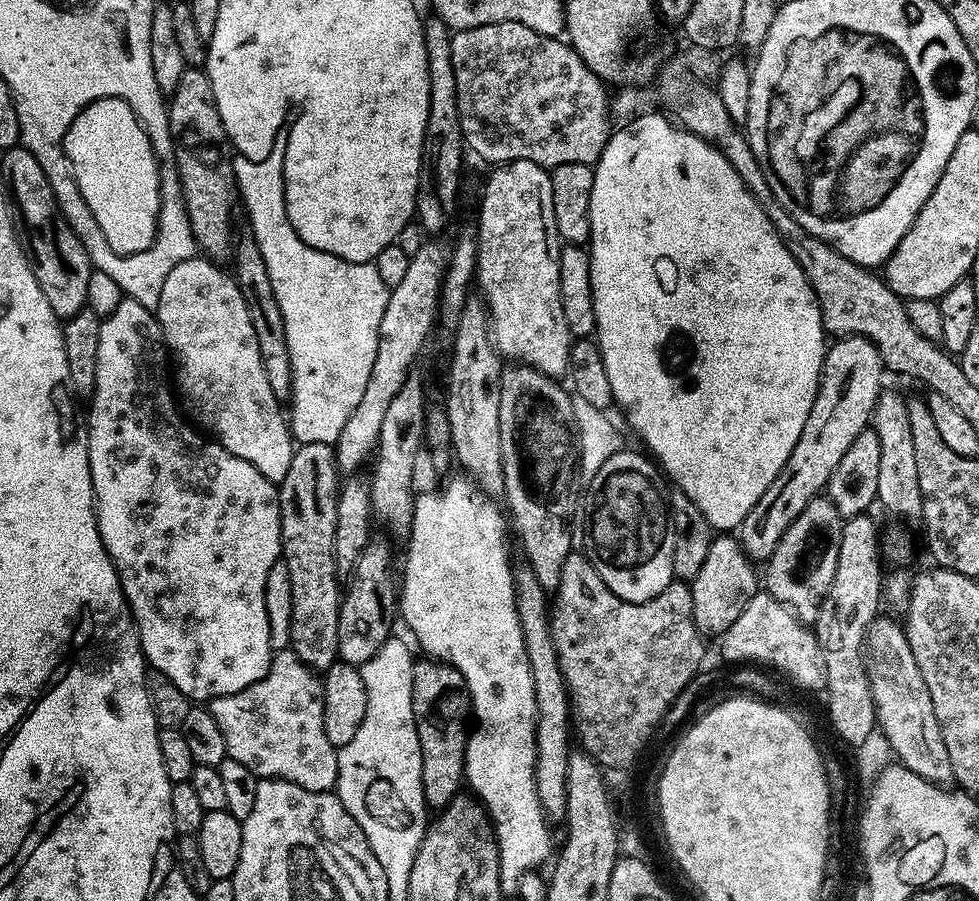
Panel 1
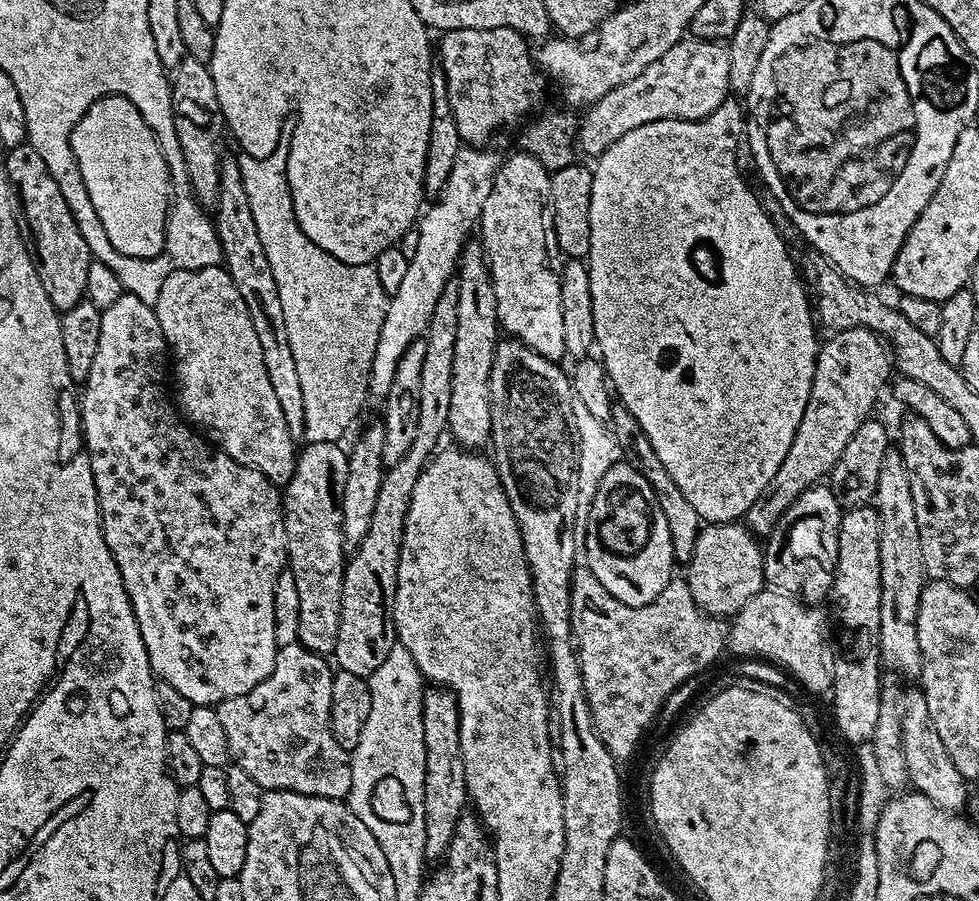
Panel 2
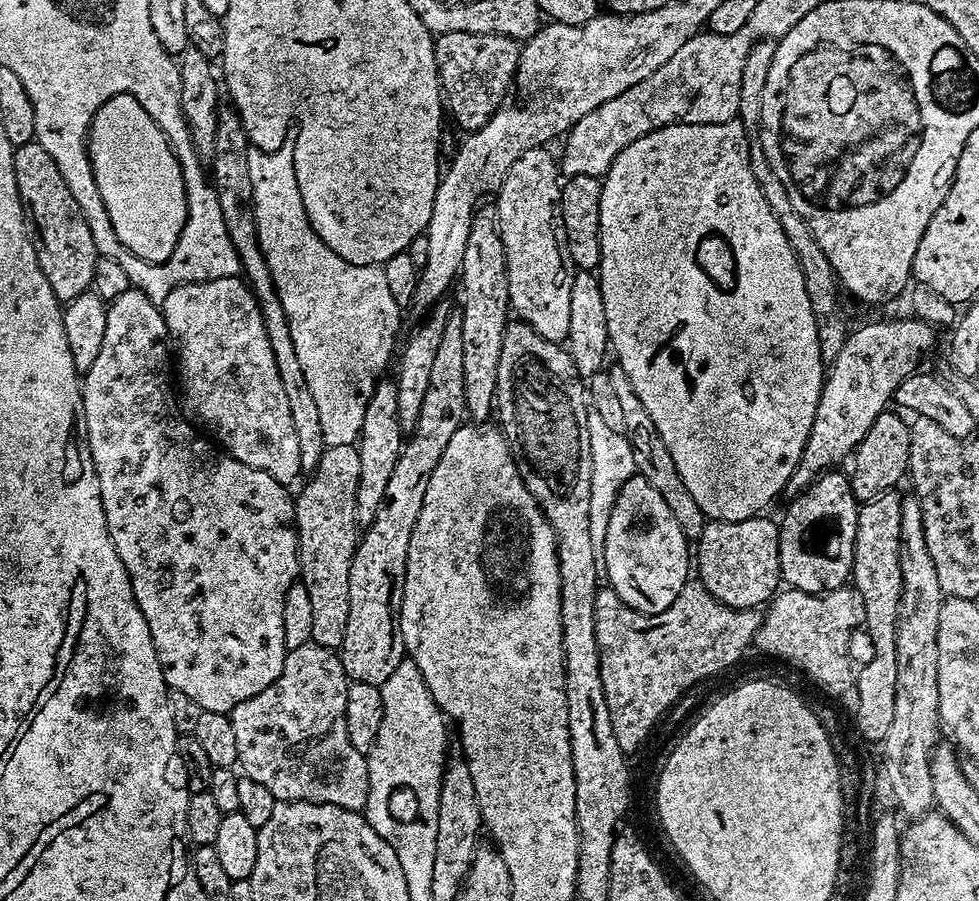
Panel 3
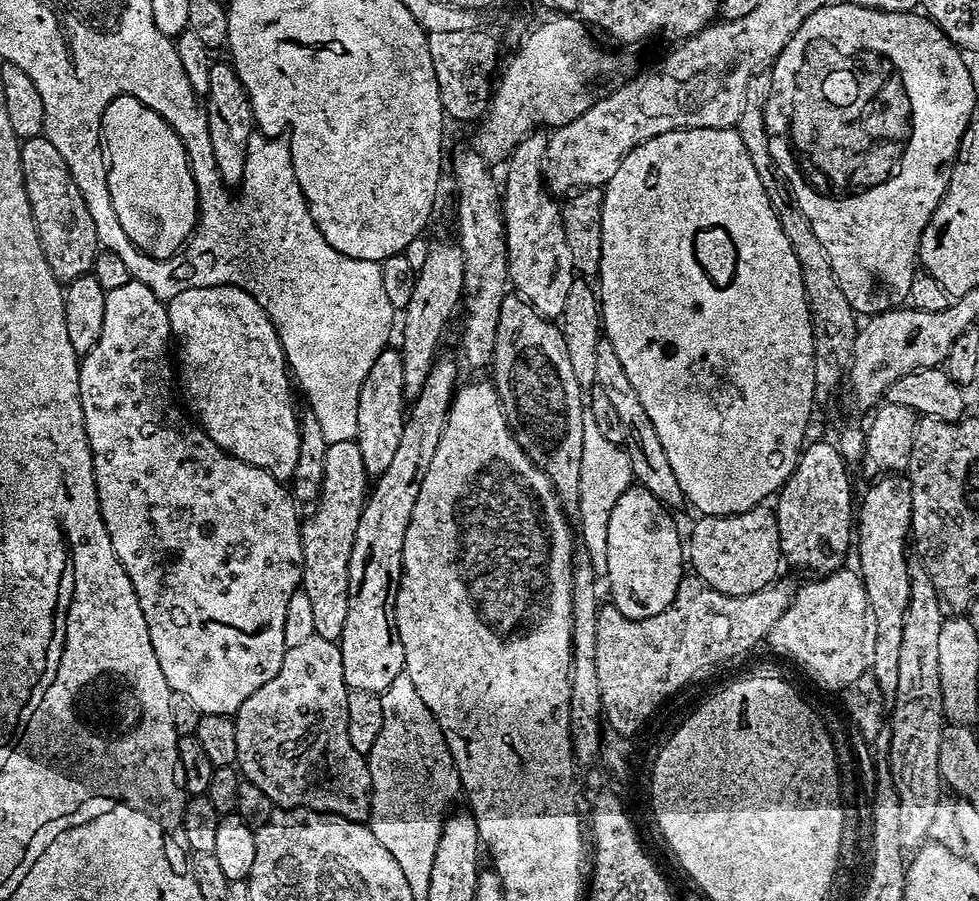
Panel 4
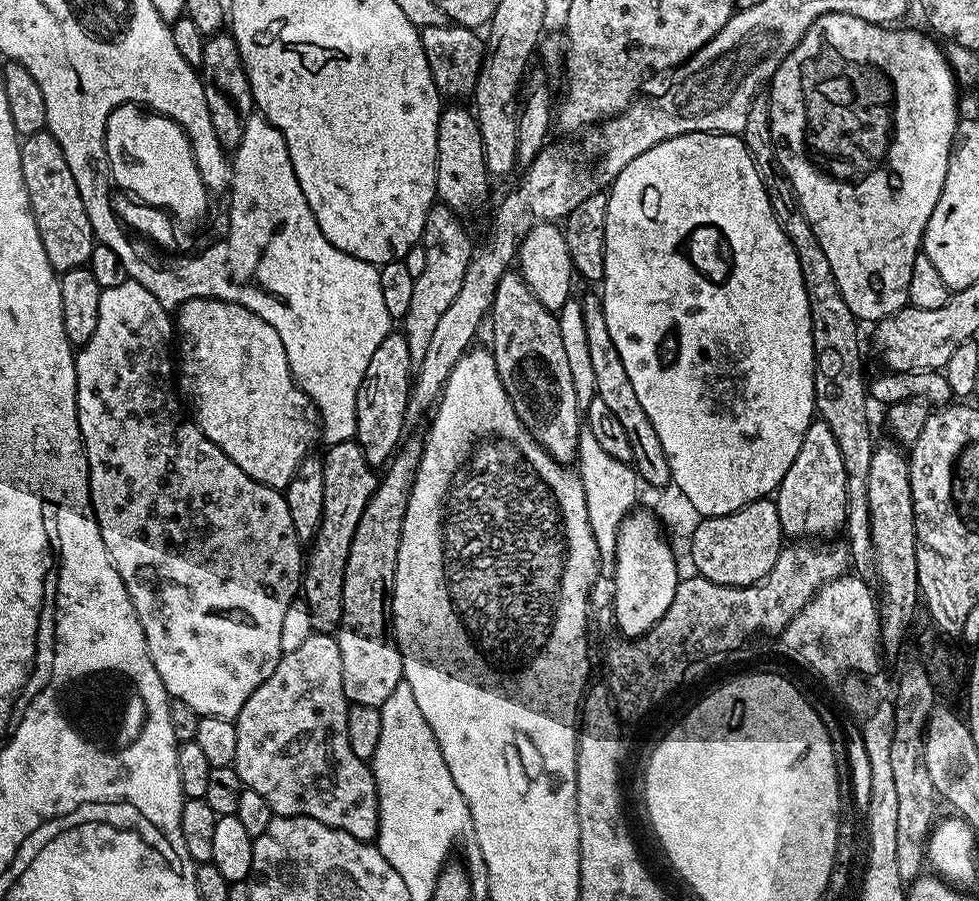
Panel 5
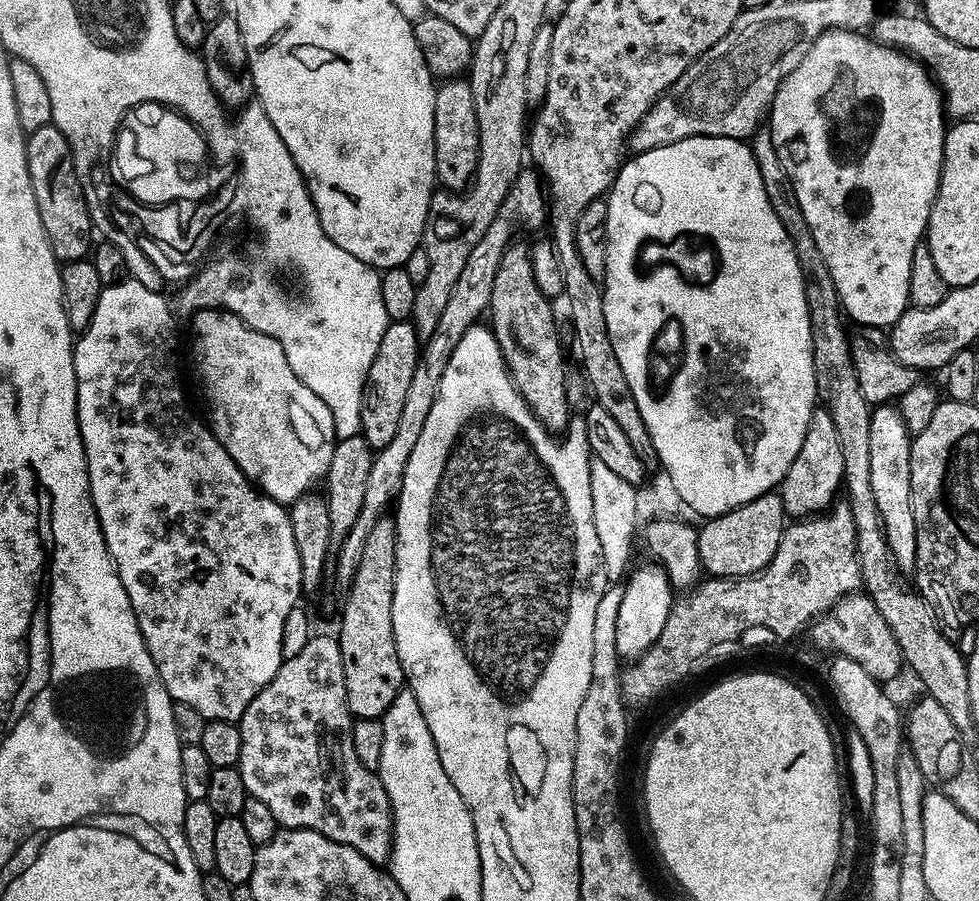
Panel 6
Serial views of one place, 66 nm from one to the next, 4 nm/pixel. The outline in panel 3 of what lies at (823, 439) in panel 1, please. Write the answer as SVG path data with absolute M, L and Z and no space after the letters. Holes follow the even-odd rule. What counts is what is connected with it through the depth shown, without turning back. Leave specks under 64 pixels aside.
M915 318L876 320L873 324L853 327L842 350L827 365L824 385L818 398L818 410L806 438L799 462L788 479L787 491L799 493L821 472L835 469L839 460L855 453L866 438L866 430L889 407L900 383L921 367L924 351L935 342L933 325Z

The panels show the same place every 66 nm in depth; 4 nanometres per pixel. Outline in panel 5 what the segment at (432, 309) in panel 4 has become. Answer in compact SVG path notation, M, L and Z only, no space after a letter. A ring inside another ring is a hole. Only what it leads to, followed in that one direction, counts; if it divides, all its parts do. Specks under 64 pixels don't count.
M437 203L426 214L426 226L422 243L426 250L426 266L422 274L416 276L414 294L410 298L410 310L406 310L402 321L402 331L406 346L410 346L410 358L418 366L426 355L430 337L438 327L445 310L450 310L458 290L462 287L462 278L466 275L466 266L472 261L474 243L468 228L461 217L444 204Z

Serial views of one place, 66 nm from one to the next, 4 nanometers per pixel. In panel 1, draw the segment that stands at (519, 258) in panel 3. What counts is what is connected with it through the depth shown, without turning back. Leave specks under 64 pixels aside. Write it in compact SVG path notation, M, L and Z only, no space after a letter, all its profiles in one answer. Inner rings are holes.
M515 160L509 164L501 164L495 169L496 172L484 184L484 197L480 200L480 224L478 223L478 239L480 249L478 250L478 262L476 263L475 283L480 284L479 295L482 297L487 309L490 321L490 335L493 345L505 361L517 364L528 364L534 370L553 378L560 378L568 372L568 350L570 347L570 333L565 315L562 314L562 299L559 293L559 258L562 249L562 241L556 235L554 226L554 194L552 193L552 177L549 169L539 168L534 162Z

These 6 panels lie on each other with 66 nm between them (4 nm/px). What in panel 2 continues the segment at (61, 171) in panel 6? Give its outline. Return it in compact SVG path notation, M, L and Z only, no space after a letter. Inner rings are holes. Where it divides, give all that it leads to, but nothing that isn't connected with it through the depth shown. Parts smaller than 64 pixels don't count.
M25 142L3 154L8 186L18 205L16 224L20 228L20 236L32 256L42 290L46 290L46 298L50 298L57 312L63 314L70 310L70 306L78 306L78 302L85 299L86 274L92 265L92 255L82 234L78 234L78 226L58 190L58 182L50 178L50 170L46 170L46 162L42 162L38 150Z

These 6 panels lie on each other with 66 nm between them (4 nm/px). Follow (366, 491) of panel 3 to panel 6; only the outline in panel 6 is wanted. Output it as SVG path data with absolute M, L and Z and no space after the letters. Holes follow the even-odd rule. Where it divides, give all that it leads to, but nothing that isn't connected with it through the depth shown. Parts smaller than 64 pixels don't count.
M406 320L391 321L386 334L382 334L382 342L378 342L378 354L374 354L374 362L370 362L370 370L366 374L360 419L360 435L373 450L386 446L386 442L390 442L398 431L402 406L406 403L416 363L420 361L421 347L422 341L416 327Z

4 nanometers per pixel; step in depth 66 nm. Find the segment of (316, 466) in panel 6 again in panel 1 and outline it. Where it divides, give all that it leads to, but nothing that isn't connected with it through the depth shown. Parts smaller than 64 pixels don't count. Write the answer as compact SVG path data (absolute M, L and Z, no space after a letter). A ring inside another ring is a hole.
M199 255L178 262L178 266L174 266L162 282L158 306L154 310L156 320L164 332L164 343L174 361L174 384L179 399L183 407L185 404L192 411L191 419L201 429L209 428L216 443L230 450L230 454L246 458L258 474L278 486L282 478L286 478L286 470L290 470L294 451L292 430L285 409L284 412L280 409L283 408L282 401L276 397L274 390L270 390L266 370L262 370L262 354L258 354L258 338L254 335L254 326L250 326L246 298L242 298L242 290L238 290L235 275L220 268L223 267L219 263Z

